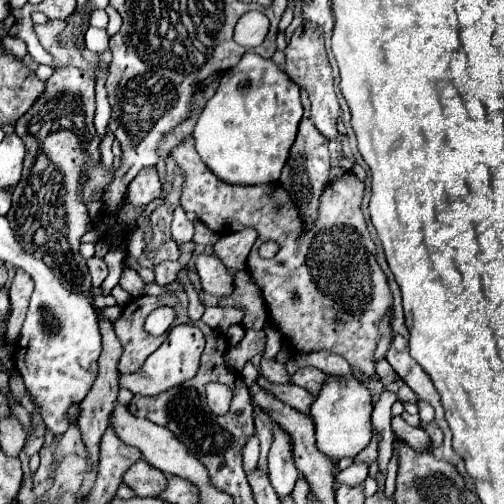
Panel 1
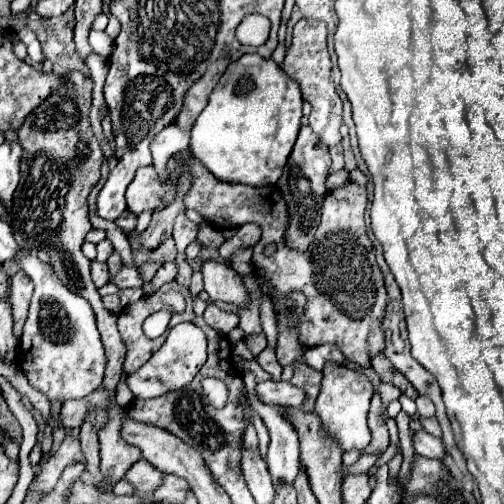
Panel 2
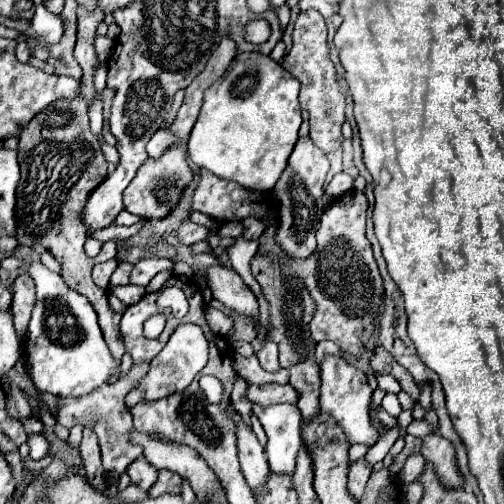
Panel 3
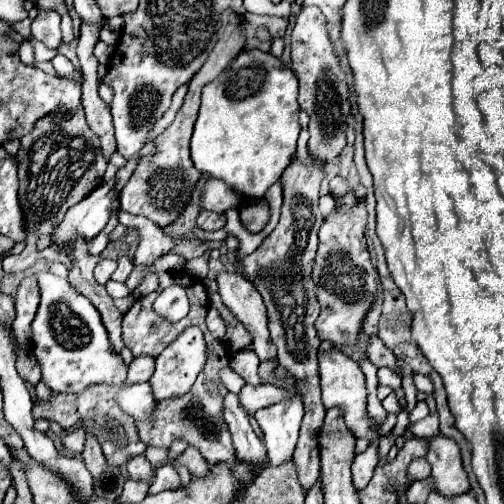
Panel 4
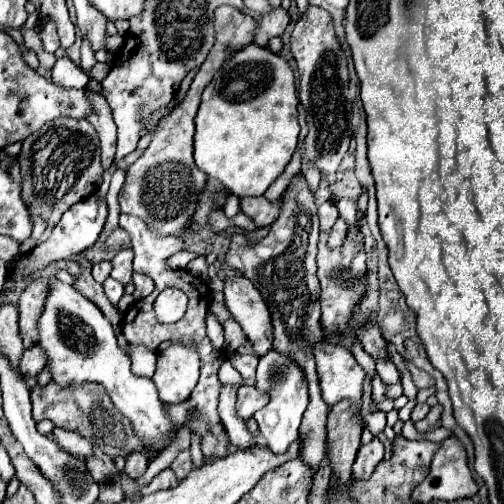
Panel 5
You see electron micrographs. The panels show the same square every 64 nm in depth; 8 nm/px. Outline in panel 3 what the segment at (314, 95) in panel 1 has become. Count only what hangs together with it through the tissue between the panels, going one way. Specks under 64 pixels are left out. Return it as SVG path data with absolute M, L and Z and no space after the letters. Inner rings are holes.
M316 10L300 12L296 24L294 24L294 46L284 56L284 70L288 70L296 80L300 80L300 104L304 110L310 112L310 138L312 142L322 148L326 154L334 152L342 144L342 124L344 124L344 108L346 100L340 92L340 86L336 82L336 70L328 56L326 46L326 22Z

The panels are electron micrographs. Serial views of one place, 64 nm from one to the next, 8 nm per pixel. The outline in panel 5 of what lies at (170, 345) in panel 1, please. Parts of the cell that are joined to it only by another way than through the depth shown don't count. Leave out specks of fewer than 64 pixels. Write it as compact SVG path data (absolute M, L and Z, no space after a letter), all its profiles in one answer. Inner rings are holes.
M172 344L158 354L154 384L164 404L186 400L198 382L200 354L186 344Z

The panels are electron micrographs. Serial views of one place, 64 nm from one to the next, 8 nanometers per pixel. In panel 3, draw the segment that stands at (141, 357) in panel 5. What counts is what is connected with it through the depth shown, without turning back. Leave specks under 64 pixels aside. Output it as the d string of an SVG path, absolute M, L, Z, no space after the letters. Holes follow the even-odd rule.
M138 364L138 366L132 366L130 372L126 376L122 376L116 384L102 384L94 392L90 392L86 396L80 396L80 398L58 400L56 420L66 428L70 428L72 412L94 412L94 432L98 434L98 442L100 442L100 448L102 448L102 466L104 466L104 470L124 474L128 464L132 464L142 454L142 448L128 440L128 432L132 430L132 416L130 416L130 412L124 404L124 396L138 384L138 380L146 372L148 372L148 364Z

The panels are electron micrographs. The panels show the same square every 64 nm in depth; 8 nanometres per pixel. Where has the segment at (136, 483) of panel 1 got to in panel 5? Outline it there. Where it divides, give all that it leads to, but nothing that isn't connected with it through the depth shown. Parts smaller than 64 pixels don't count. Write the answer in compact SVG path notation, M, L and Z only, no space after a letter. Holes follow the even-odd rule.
M134 452L132 456L126 458L126 470L124 470L124 472L126 472L132 480L140 478L140 476L146 472L146 468L148 468L148 458L146 458L144 452Z

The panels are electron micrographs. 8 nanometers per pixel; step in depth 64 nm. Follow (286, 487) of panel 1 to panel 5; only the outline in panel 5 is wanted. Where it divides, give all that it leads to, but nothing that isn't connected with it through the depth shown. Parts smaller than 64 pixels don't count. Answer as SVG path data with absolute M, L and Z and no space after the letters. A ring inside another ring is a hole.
M270 352L268 356L262 356L258 362L258 372L256 372L256 384L258 390L264 390L270 394L270 402L266 408L258 410L254 414L260 434L266 440L266 446L274 454L284 454L294 440L298 440L298 426L302 420L302 414L308 404L308 388L304 384L304 376L300 376L300 368L292 364L286 356L280 356L278 352Z

